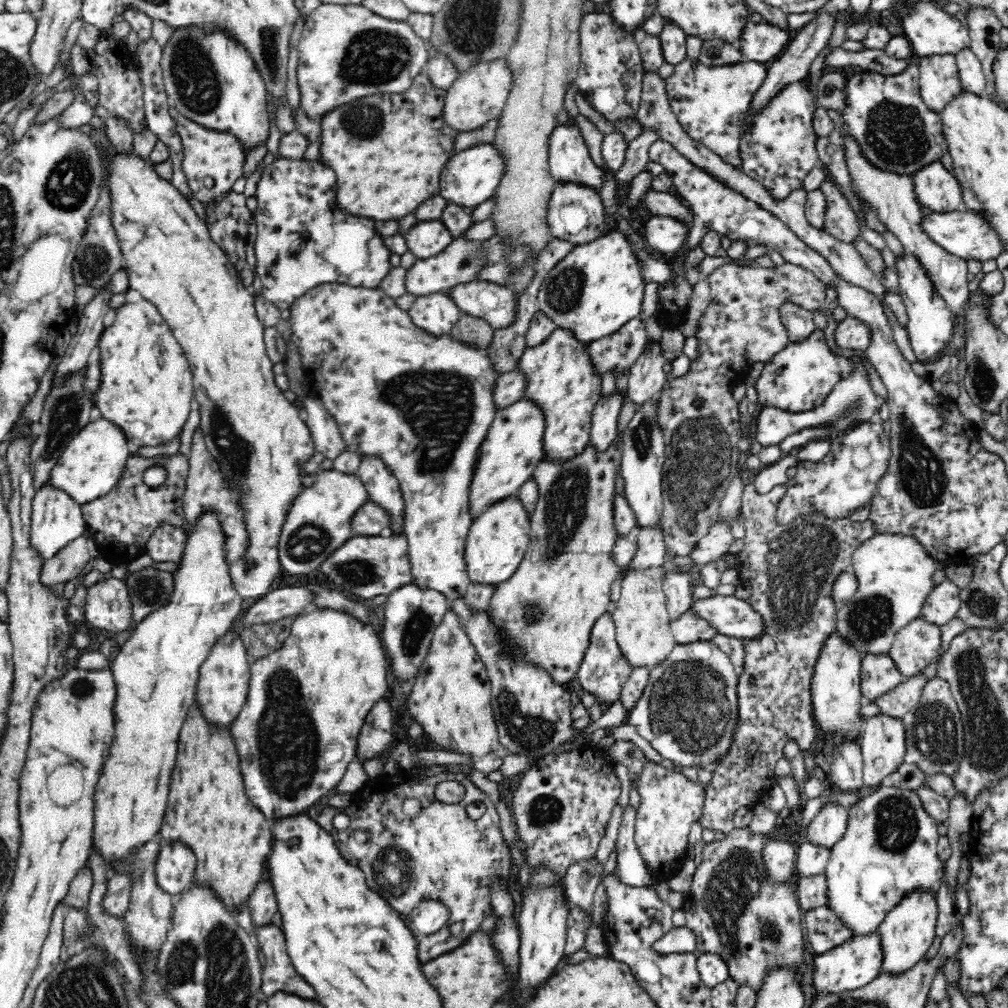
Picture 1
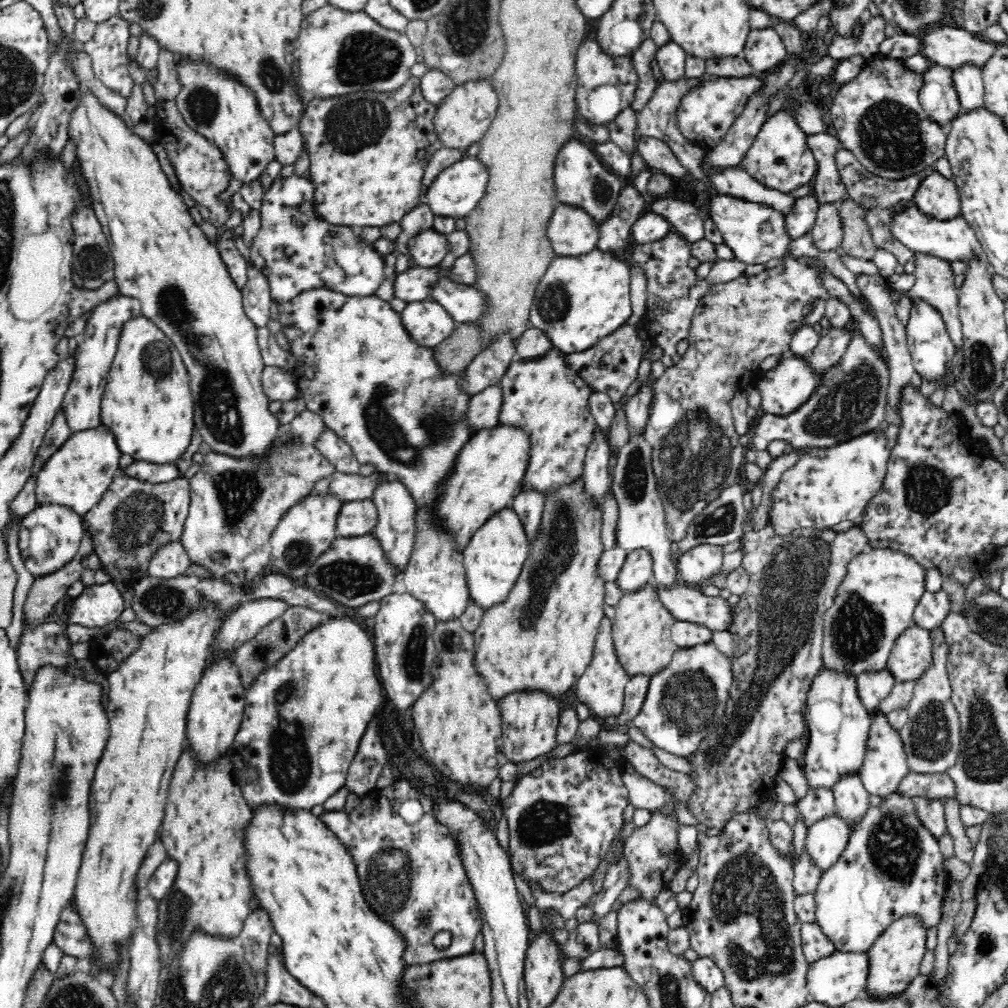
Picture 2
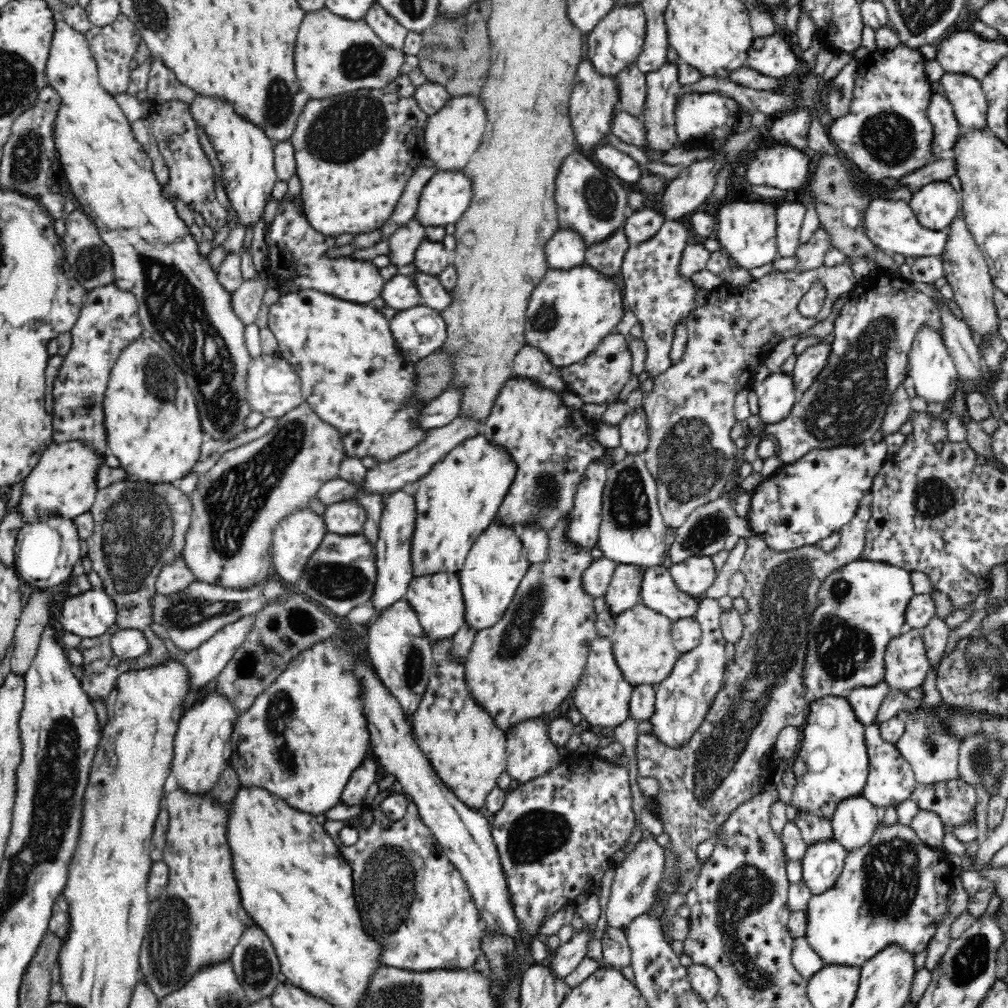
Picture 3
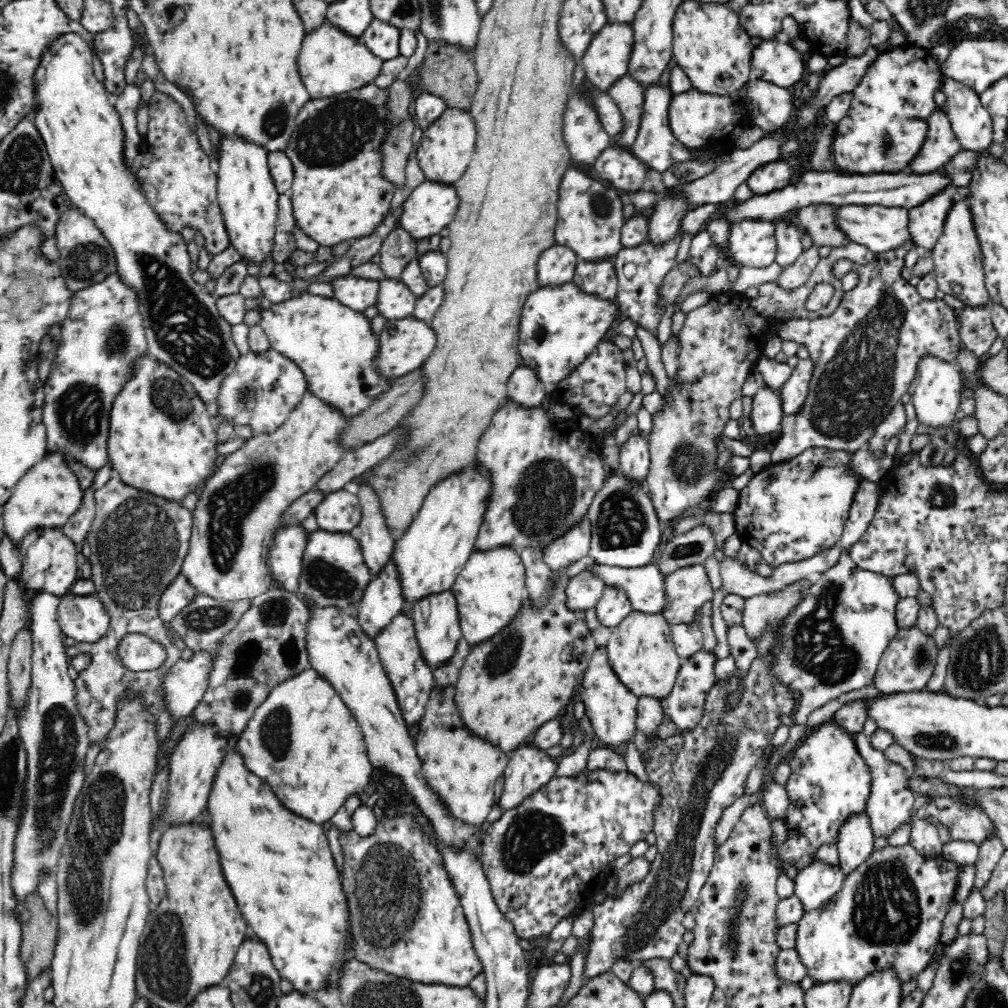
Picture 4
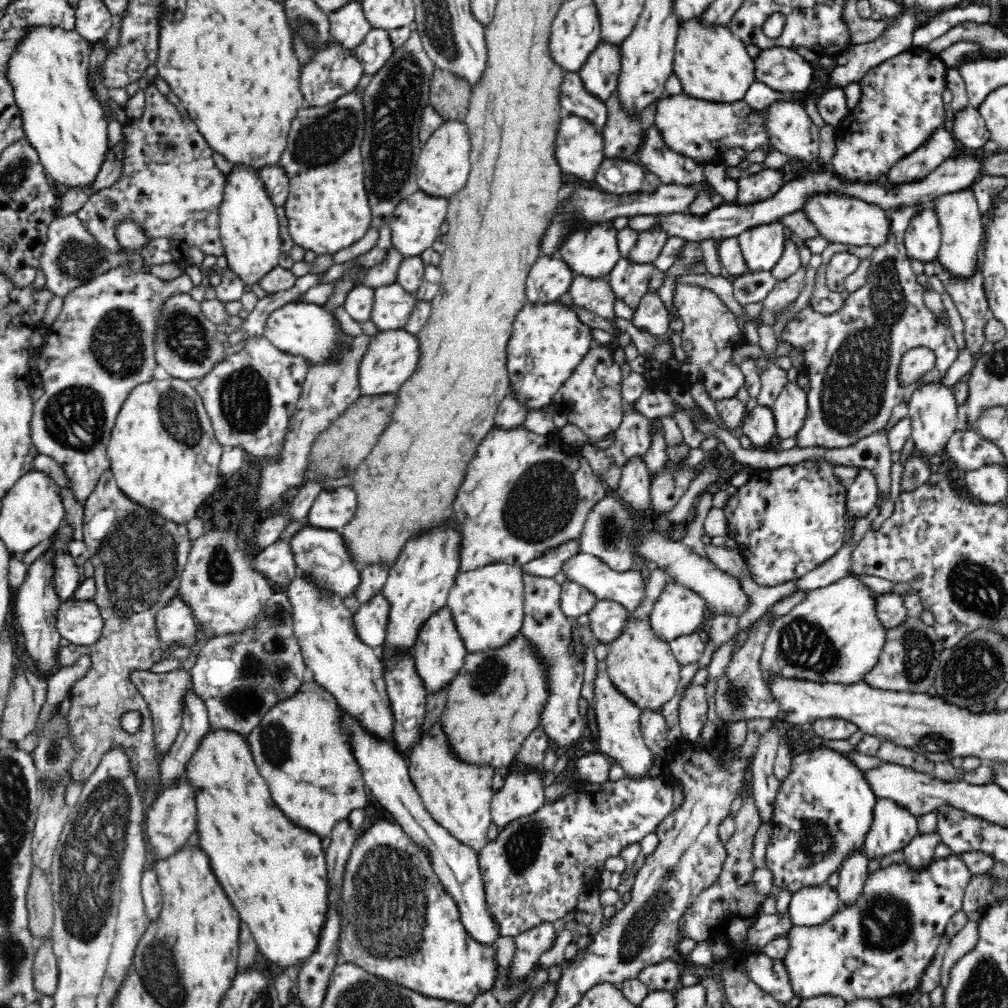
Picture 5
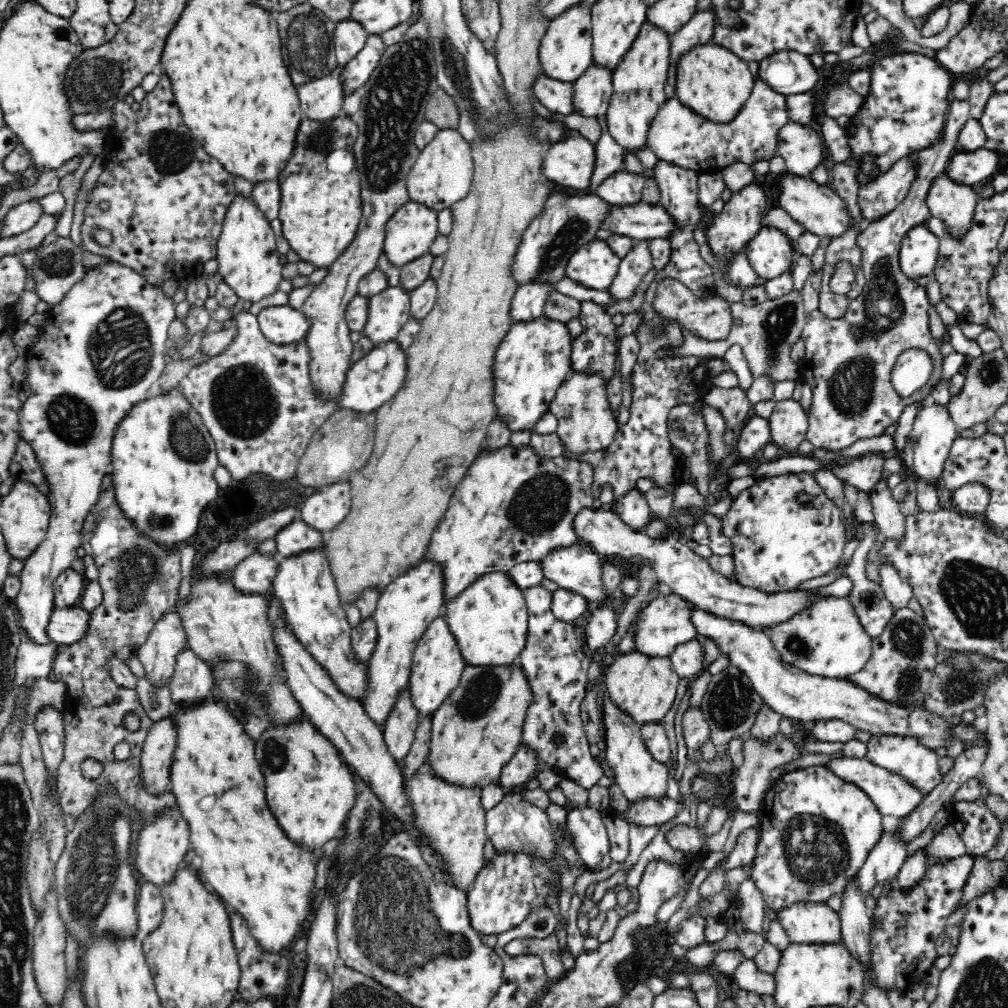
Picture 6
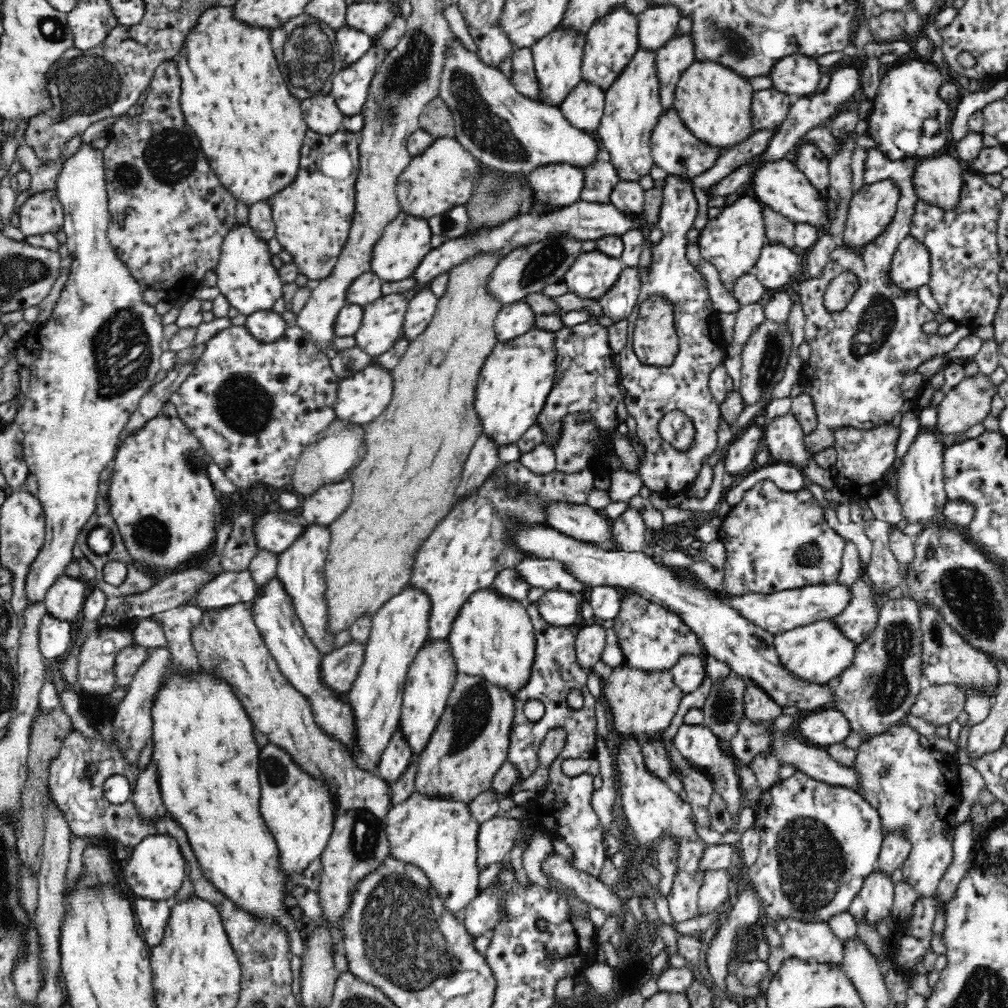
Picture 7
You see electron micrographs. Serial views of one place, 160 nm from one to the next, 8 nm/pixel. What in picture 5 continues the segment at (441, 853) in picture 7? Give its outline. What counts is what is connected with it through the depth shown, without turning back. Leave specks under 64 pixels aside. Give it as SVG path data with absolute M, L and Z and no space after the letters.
M440 720L421 734L418 742L407 752L407 761L411 782L432 817L478 853L488 842L487 829L492 823L490 808L495 794L492 778L496 767L486 762L469 763L458 757Z

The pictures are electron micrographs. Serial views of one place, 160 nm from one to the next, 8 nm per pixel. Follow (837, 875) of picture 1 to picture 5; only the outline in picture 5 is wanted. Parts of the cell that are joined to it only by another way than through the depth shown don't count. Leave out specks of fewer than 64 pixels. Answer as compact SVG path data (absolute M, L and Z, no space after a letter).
M957 855L935 859L921 869L914 869L905 860L870 872L859 895L851 903L842 903L818 926L794 926L788 933L790 944L784 965L790 973L794 994L801 999L833 994L850 1002L860 997L882 998L896 995L896 992L913 993L936 954L942 934L947 932L950 917L962 910L970 875Z

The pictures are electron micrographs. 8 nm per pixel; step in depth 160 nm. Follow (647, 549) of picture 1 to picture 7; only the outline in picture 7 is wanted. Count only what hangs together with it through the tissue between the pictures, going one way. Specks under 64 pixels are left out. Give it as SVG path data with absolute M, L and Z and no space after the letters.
M600 621L582 627L576 635L577 656L581 666L592 670L601 660L605 644L606 628L600 625Z

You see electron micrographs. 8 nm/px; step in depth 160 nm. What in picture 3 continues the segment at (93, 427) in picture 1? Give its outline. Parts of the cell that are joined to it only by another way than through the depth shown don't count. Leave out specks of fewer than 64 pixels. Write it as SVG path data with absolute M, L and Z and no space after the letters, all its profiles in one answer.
M77 440L77 441L69 441L62 442L61 444L56 444L54 442L48 445L45 452L40 455L38 459L38 464L32 469L32 472L23 480L23 492L20 498L20 502L18 502L18 507L20 507L20 511L22 511L22 517L24 517L24 522L32 522L35 518L47 517L48 515L60 514L66 518L78 518L80 514L84 514L84 512L88 512L92 508L94 504L96 494L98 492L98 472L100 472L100 468L105 465L105 455L99 454L97 450L95 450L94 446L90 446L87 442Z

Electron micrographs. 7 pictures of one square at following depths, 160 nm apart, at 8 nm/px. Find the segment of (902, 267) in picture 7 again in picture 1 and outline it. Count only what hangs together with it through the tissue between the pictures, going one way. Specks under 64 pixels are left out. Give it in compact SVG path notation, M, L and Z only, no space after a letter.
M941 161L927 164L911 176L918 201L936 213L961 211L964 208L959 181L944 168Z

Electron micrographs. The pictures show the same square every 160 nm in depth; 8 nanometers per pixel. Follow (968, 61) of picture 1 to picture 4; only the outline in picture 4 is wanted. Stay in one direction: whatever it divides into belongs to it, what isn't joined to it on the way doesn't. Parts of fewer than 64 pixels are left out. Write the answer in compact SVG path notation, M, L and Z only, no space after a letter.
M944 76L940 90L946 94L944 109L961 148L978 152L990 146L993 139L991 116L974 87Z

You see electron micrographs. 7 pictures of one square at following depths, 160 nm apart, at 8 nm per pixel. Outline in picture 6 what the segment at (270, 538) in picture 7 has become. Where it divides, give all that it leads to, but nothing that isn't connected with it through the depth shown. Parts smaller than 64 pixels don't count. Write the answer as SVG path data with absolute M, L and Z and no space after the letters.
M301 518L284 526L284 530L280 530L273 538L281 558L297 557L298 554L312 553L314 550L322 550L324 555L327 554L327 533L316 530Z

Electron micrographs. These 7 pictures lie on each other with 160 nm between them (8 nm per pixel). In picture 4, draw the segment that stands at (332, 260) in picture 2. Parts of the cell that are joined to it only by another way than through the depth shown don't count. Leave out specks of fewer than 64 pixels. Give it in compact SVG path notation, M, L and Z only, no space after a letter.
M346 273L333 276L326 283L331 286L334 299L353 310L365 312L370 306L377 304L378 280Z

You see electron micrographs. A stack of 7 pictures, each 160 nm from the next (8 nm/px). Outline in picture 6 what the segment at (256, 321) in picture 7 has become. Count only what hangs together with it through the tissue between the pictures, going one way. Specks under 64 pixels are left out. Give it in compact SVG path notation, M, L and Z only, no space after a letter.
M290 306L263 309L257 319L265 337L277 345L297 345L306 342L313 322L304 311Z

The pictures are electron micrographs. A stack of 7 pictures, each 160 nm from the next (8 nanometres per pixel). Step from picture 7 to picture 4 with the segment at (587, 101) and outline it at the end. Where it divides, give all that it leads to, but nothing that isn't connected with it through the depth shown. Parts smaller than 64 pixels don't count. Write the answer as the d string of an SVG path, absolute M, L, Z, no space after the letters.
M607 22L590 41L588 48L579 60L584 76L594 83L599 91L606 92L621 76L628 73L630 56L634 50L634 25L631 22Z

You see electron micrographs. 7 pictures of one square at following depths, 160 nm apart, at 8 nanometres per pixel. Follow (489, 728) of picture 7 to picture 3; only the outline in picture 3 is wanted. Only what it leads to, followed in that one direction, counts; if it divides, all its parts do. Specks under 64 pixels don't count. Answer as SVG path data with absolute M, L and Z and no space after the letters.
M571 510L563 515L562 518L558 519L557 524L547 531L549 545L546 558L543 561L529 564L529 567L526 569L526 574L522 577L518 590L515 592L514 598L511 600L506 612L504 612L498 619L498 622L495 622L492 626L477 630L471 650L465 658L466 683L468 684L471 694L482 706L485 706L486 710L488 710L490 715L496 720L497 725L505 730L505 732L506 730L510 730L515 723L522 722L524 719L538 718L539 715L546 717L564 702L568 694L576 689L582 674L585 674L591 642L598 634L594 595L586 591L585 582L582 581L586 570L590 568L592 560L594 560L594 556L590 554L588 547L583 547L582 545L578 545L578 543L574 543L574 541L570 541L570 537L566 535L569 530L570 516L572 516Z

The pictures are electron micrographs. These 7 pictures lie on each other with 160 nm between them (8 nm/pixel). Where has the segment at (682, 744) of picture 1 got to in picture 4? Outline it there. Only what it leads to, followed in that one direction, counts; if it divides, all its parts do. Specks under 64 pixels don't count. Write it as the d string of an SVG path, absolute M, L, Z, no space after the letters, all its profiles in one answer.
M698 650L690 658L683 660L678 676L676 676L674 688L666 698L659 700L664 716L668 716L680 731L692 730L702 718L706 698L713 690L713 686L717 684L716 676L714 676L714 666L716 666L717 661L718 658L712 650L710 652Z

